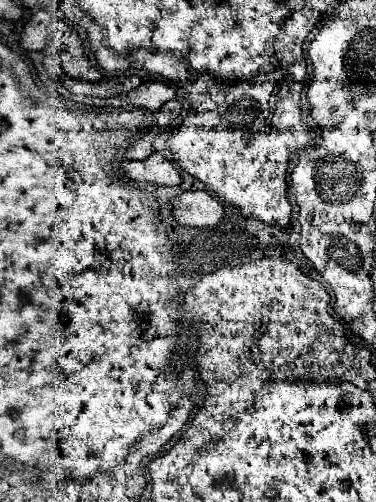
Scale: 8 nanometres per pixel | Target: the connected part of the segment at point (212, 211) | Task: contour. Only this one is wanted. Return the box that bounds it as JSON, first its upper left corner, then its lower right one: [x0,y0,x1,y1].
[173,192,225,228]

